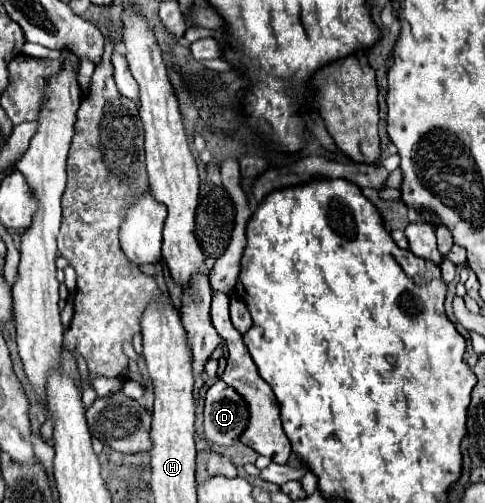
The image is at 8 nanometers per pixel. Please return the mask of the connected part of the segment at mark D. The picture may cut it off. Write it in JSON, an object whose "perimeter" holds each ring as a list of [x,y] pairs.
{"perimeter":[[[218,380],[206,394],[206,406],[204,406],[204,432],[210,440],[228,446],[232,440],[240,438],[240,434],[246,428],[248,412],[246,402],[226,386],[222,380]]]}

